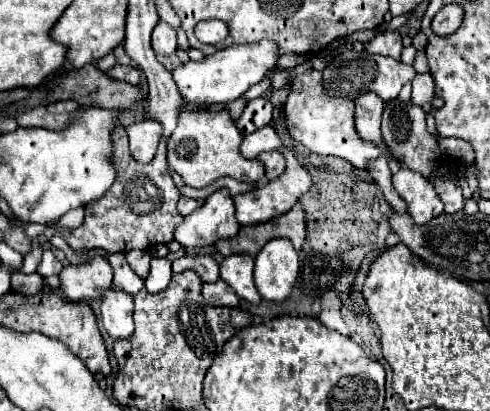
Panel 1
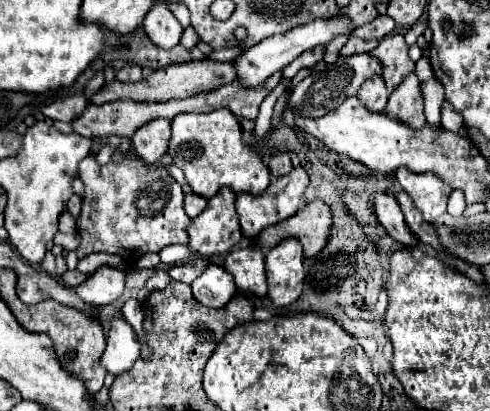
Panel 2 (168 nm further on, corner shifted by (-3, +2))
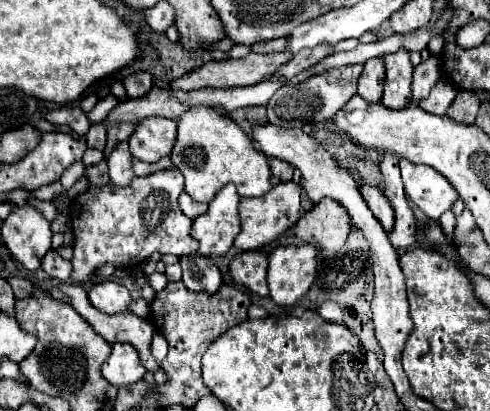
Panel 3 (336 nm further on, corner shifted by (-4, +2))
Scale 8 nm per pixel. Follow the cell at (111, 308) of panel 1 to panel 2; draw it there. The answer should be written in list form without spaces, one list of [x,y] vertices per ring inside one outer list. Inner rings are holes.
[[[116,312],[108,330],[108,346],[102,356],[102,364],[114,376],[130,370],[140,356],[140,338],[126,322],[122,312]]]

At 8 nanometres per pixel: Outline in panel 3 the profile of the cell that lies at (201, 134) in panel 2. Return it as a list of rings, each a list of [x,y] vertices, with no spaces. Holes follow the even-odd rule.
[[[207,106],[191,108],[181,116],[171,160],[185,176],[185,192],[197,202],[209,204],[229,182],[235,184],[239,196],[245,198],[261,196],[271,190],[267,156],[255,148],[253,140],[233,120]]]

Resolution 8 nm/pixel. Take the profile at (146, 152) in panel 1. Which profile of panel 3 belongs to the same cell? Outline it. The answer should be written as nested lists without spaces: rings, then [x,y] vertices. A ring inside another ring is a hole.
[[[145,118],[129,136],[131,154],[143,162],[157,162],[171,154],[177,138],[177,122],[169,118]]]

